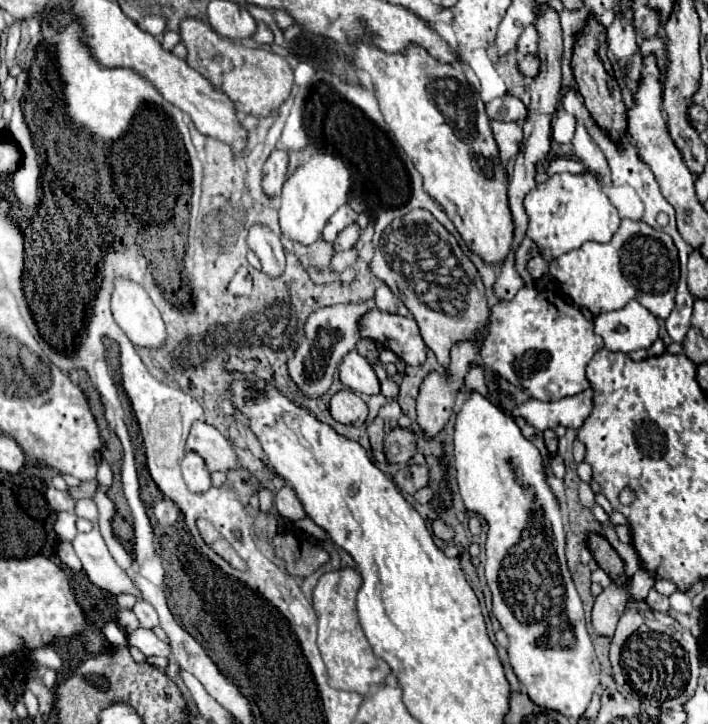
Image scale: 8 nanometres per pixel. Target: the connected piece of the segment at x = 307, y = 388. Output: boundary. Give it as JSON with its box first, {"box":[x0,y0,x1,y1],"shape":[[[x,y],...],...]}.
{"box":[289,301,369,397],"shape":[[[355,301],[355,303],[345,303],[345,305],[323,307],[309,315],[305,323],[305,341],[301,343],[301,347],[297,347],[295,357],[289,361],[289,375],[303,393],[311,397],[319,397],[331,387],[333,373],[337,371],[339,361],[349,351],[353,351],[359,341],[361,319],[367,311],[369,307],[365,301]]]}

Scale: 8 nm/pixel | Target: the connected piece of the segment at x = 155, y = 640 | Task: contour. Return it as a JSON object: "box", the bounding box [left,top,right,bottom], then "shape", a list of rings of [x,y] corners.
{"box":[127,629,171,657],"shape":[[[137,629],[127,637],[129,645],[135,645],[143,655],[171,657],[171,649],[167,641],[161,641],[151,629]]]}

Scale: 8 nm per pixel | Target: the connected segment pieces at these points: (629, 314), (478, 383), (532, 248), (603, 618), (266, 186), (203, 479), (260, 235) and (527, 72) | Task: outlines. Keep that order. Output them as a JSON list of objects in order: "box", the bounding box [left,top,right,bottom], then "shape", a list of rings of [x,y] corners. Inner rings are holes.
[{"box":[595,301,657,351],"shape":[[[629,301],[623,309],[607,311],[595,319],[595,333],[603,337],[609,351],[649,349],[657,339],[657,331],[657,317],[637,301]]]},{"box":[463,361,489,397],"shape":[[[473,361],[469,365],[469,371],[465,375],[465,385],[463,387],[465,387],[467,393],[479,391],[481,395],[489,397],[489,389],[487,389],[487,381],[485,381],[485,371],[483,371],[483,367],[477,361]]]},{"box":[515,237,539,287],"shape":[[[523,237],[523,241],[519,243],[519,247],[515,249],[515,269],[517,269],[517,273],[523,277],[523,281],[529,285],[529,287],[533,287],[535,285],[535,281],[533,281],[533,277],[529,275],[529,271],[527,271],[527,261],[533,257],[533,255],[537,255],[539,251],[537,251],[537,245],[529,239],[529,237]]]},{"box":[593,583,627,635],"shape":[[[611,583],[603,593],[595,599],[593,605],[593,627],[599,635],[613,635],[617,621],[625,609],[627,591],[625,587],[617,587],[617,583]]]},{"box":[263,151,289,197],"shape":[[[273,151],[263,167],[263,193],[267,197],[279,197],[281,193],[281,185],[287,177],[287,163],[289,157],[285,151]]]},{"box":[181,451,211,493],"shape":[[[185,451],[187,455],[181,459],[183,467],[183,479],[193,493],[205,493],[211,487],[209,471],[205,467],[205,461],[195,451]],[[185,458],[185,459],[184,459]]]},{"box":[247,225,285,275],"shape":[[[253,225],[247,235],[247,245],[259,257],[265,273],[281,275],[285,267],[283,245],[281,245],[281,239],[267,225]]]},{"box":[519,55,539,79],"shape":[[[525,55],[523,61],[519,63],[519,69],[529,79],[537,77],[537,73],[539,73],[539,57],[537,55]]]}]

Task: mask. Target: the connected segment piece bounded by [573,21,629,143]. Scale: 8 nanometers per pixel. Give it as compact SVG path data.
M589 21L585 27L585 33L577 39L575 51L573 51L573 75L577 83L577 91L581 93L587 111L591 113L593 121L615 141L619 143L627 135L627 111L629 107L623 101L623 93L619 87L619 81L613 77L613 65L607 57L607 45L605 45L605 29Z

